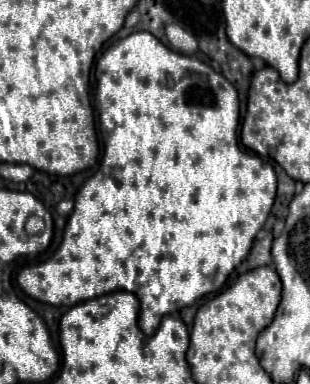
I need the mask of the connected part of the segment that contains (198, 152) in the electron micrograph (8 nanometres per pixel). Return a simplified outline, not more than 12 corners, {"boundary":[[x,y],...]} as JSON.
{"boundary":[[144,30],[96,62],[104,152],[52,306],[212,294],[276,197],[236,88]]}

